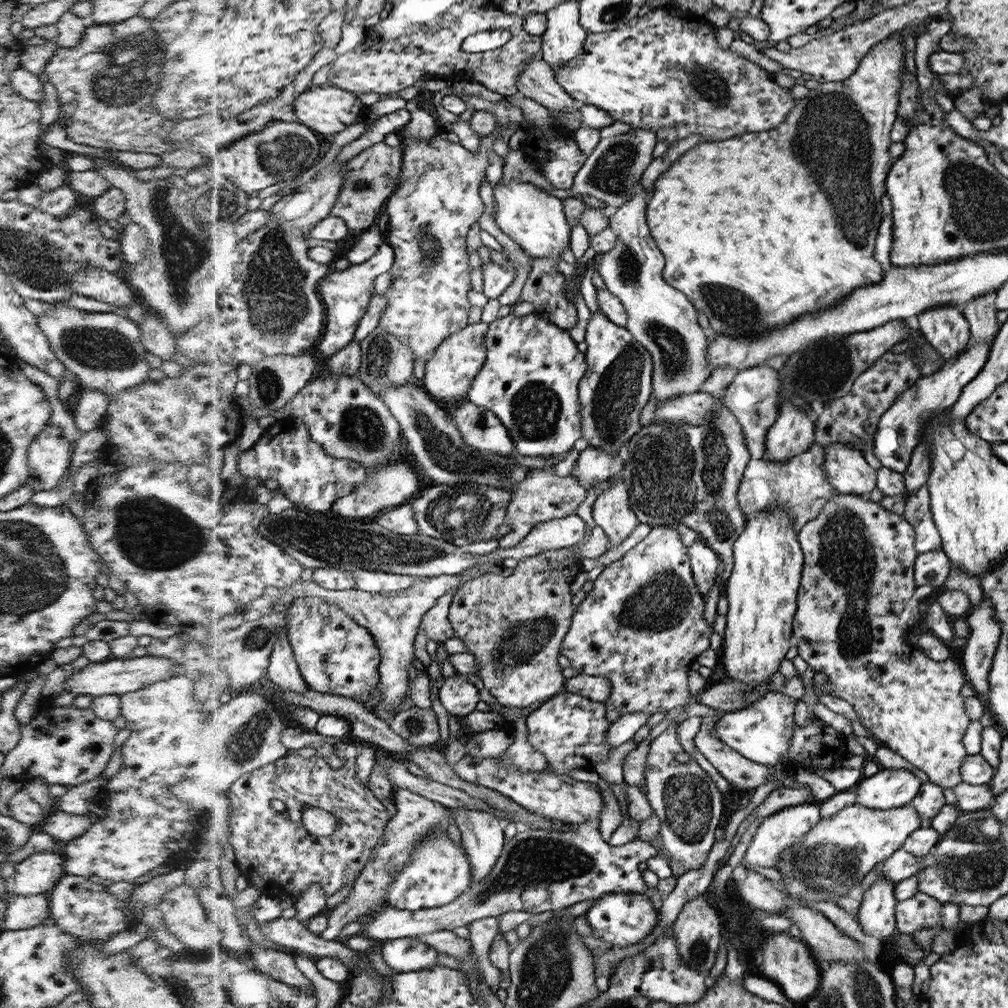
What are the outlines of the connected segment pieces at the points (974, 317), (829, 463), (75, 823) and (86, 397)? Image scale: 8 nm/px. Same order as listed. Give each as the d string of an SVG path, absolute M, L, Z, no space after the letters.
M990 292L982 297L975 298L962 309L965 318L971 327L971 344L978 344L981 340L994 338L1001 329L1001 323L996 319L997 292Z
M844 442L825 446L823 465L830 486L839 494L868 496L877 488L877 471L866 463L863 454Z
M54 810L41 823L42 832L48 833L59 844L78 838L91 827L90 815L75 815Z
M89 388L83 389L73 413L78 434L100 427L107 414L108 405L109 397L105 392Z

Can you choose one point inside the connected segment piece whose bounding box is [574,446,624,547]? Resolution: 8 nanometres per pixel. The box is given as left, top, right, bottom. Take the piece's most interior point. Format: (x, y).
(594, 464)

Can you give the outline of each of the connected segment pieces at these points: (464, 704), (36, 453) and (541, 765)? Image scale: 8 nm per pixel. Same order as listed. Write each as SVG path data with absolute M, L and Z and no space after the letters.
M458 674L446 677L440 689L443 706L459 719L470 714L480 702L478 687L469 681L460 680Z
M49 422L30 443L26 485L33 492L56 489L69 469L71 458L70 442L56 425Z
M506 708L505 712L515 717L513 733L516 737L498 760L498 766L516 768L520 772L542 772L550 763L542 752L538 752L527 740L527 717L522 715L524 708Z

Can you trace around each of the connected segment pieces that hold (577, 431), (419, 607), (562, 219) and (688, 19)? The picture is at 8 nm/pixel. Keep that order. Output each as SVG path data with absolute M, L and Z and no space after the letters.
M510 311L508 315L502 318L498 317L494 322L489 324L486 345L488 347L488 356L486 357L484 368L474 377L472 388L470 388L468 392L469 397L467 400L476 406L481 406L486 410L494 412L500 419L500 422L508 429L515 444L515 454L522 456L553 456L566 454L573 448L574 442L576 442L578 438L583 437L581 431L580 384L582 378L585 377L585 374L589 370L588 359L585 357L585 354L578 349L577 343L570 337L568 330L543 319L538 316L538 314L535 314L535 312L526 316L517 316Z
M442 575L432 577L422 577L417 583L408 590L392 594L376 593L363 591L358 588L346 591L335 591L324 588L321 584L318 584L315 580L303 581L298 580L288 587L289 591L296 598L300 597L318 597L320 599L327 600L330 603L341 606L348 614L352 614L354 618L358 620L358 623L368 628L373 632L374 637L377 639L378 644L381 646L381 653L383 661L381 664L381 682L383 684L383 697L385 698L382 703L383 710L388 711L391 714L390 721L394 720L401 710L401 706L407 699L409 688L411 687L411 676L409 675L410 665L418 660L416 657L416 638L421 633L423 618L428 614L431 608L434 608L440 600L441 596L446 596L450 591L459 586L462 575Z
M509 180L499 182L493 188L494 203L497 205L495 221L523 251L536 258L557 258L573 238L570 219L564 211L564 200L552 195L532 182Z
M668 7L654 9L649 11L646 16L642 16L642 18L634 18L618 30L589 34L589 37L585 39L584 50L576 59L568 61L555 72L555 80L564 88L564 92L568 93L579 104L586 103L597 106L609 112L609 115L616 121L629 124L633 129L651 130L656 135L658 142L667 142L669 146L674 146L679 141L682 141L683 138L688 138L693 134L701 134L704 141L720 141L726 140L726 138L732 139L732 136L747 133L764 133L772 130L772 128L777 128L795 107L794 98L790 96L790 89L774 84L772 76L766 70L760 68L759 64L746 60L742 56L736 56L729 48L720 48L714 29L706 20L702 20L702 16L694 16L694 14L688 16L688 14L682 14L682 12L670 12L668 14Z

